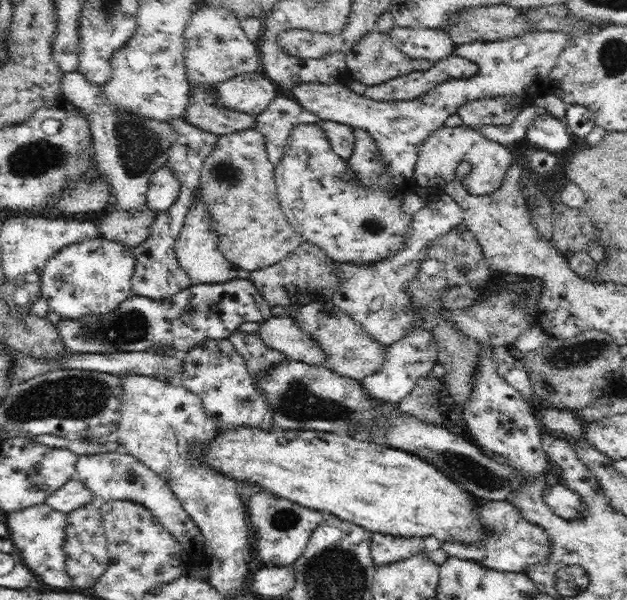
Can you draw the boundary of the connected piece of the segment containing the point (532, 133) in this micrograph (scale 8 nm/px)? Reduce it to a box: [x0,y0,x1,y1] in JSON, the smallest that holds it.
[526,111,571,153]

